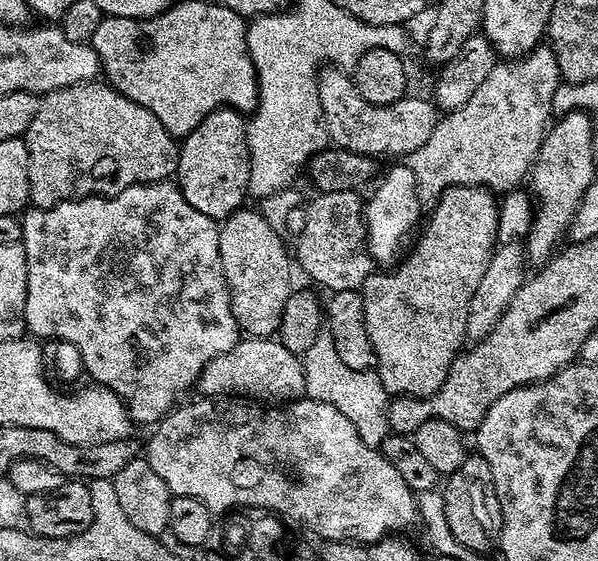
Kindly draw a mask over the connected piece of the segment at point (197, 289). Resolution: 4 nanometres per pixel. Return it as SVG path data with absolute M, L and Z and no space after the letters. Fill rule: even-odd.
M167 180L155 181L153 185L135 185L126 187L126 191L116 193L113 197L80 197L77 201L58 203L53 209L32 207L23 217L24 226L21 227L19 236L26 251L24 324L27 332L36 339L74 343L74 347L78 347L78 352L82 354L85 374L89 378L92 376L91 380L95 384L103 385L105 389L114 391L114 395L121 397L133 422L154 424L163 415L164 409L175 403L176 393L184 393L191 385L193 388L199 382L200 372L204 370L206 363L210 363L210 359L230 351L230 347L234 347L242 339L240 324L232 314L226 275L222 271L220 231L217 222L202 215L202 211L194 211L194 207L190 207L190 203L186 203L182 195L179 184Z

